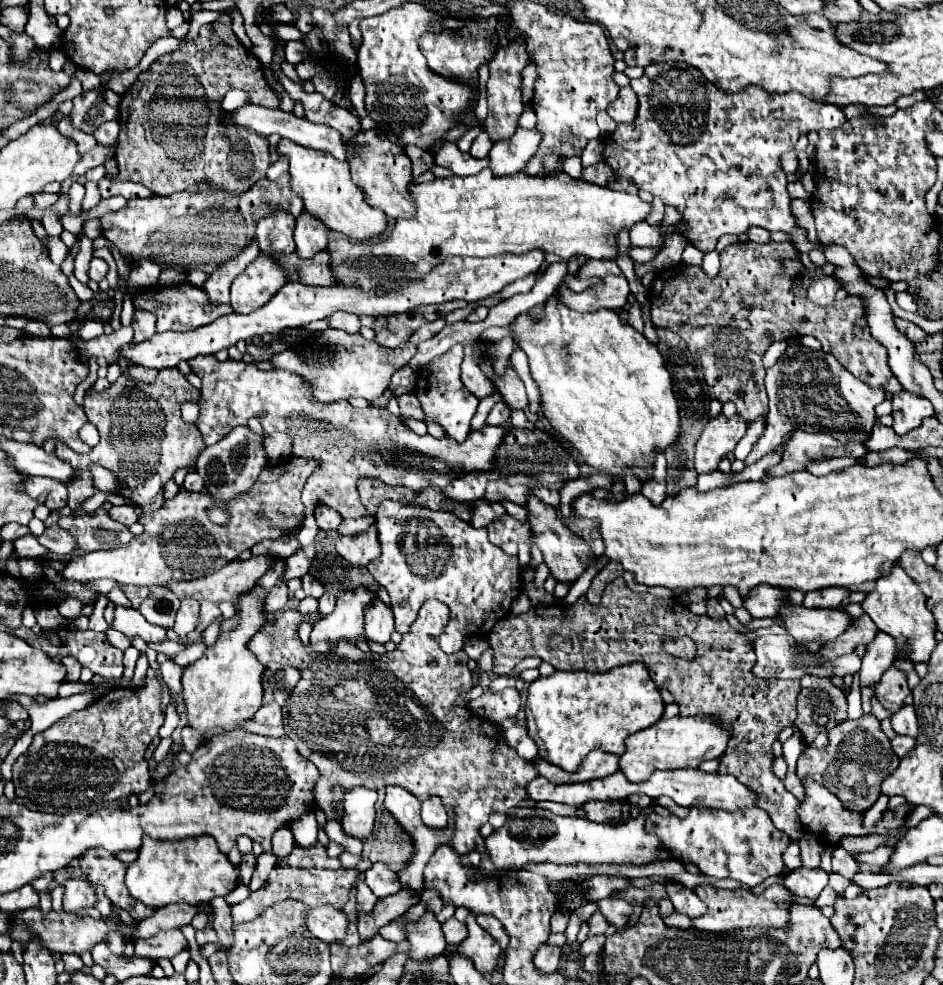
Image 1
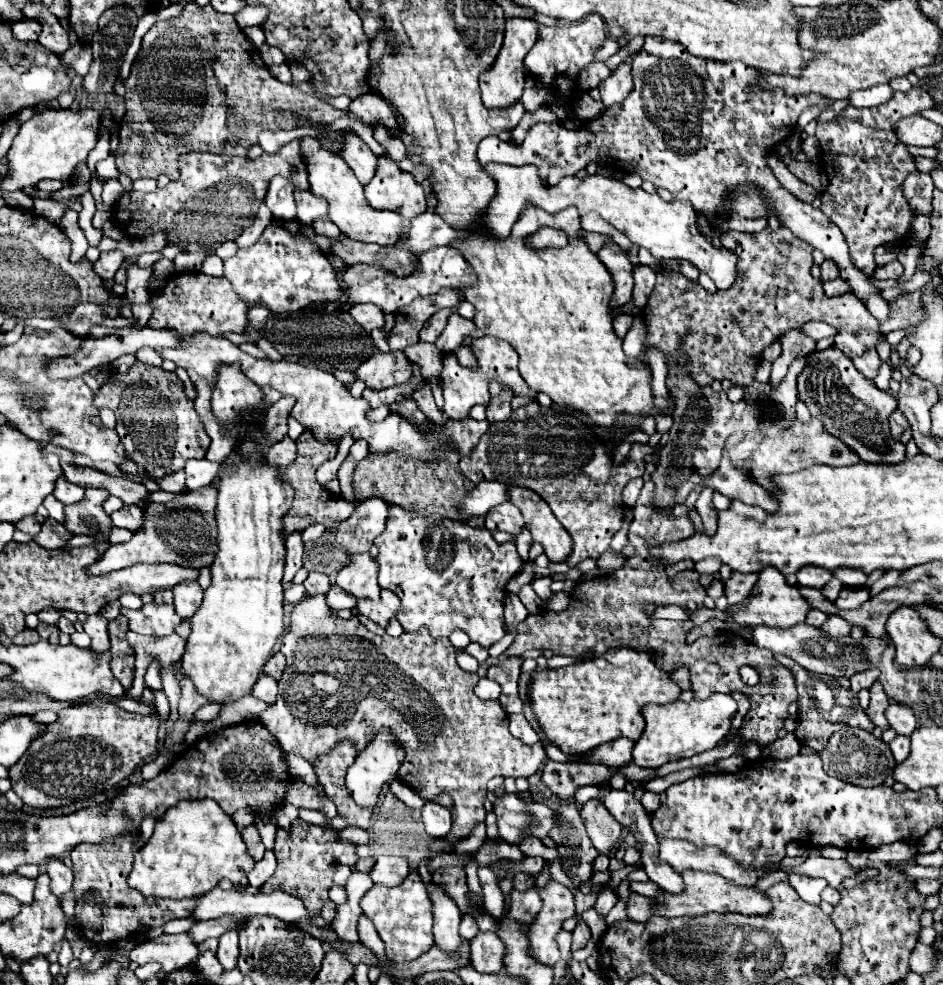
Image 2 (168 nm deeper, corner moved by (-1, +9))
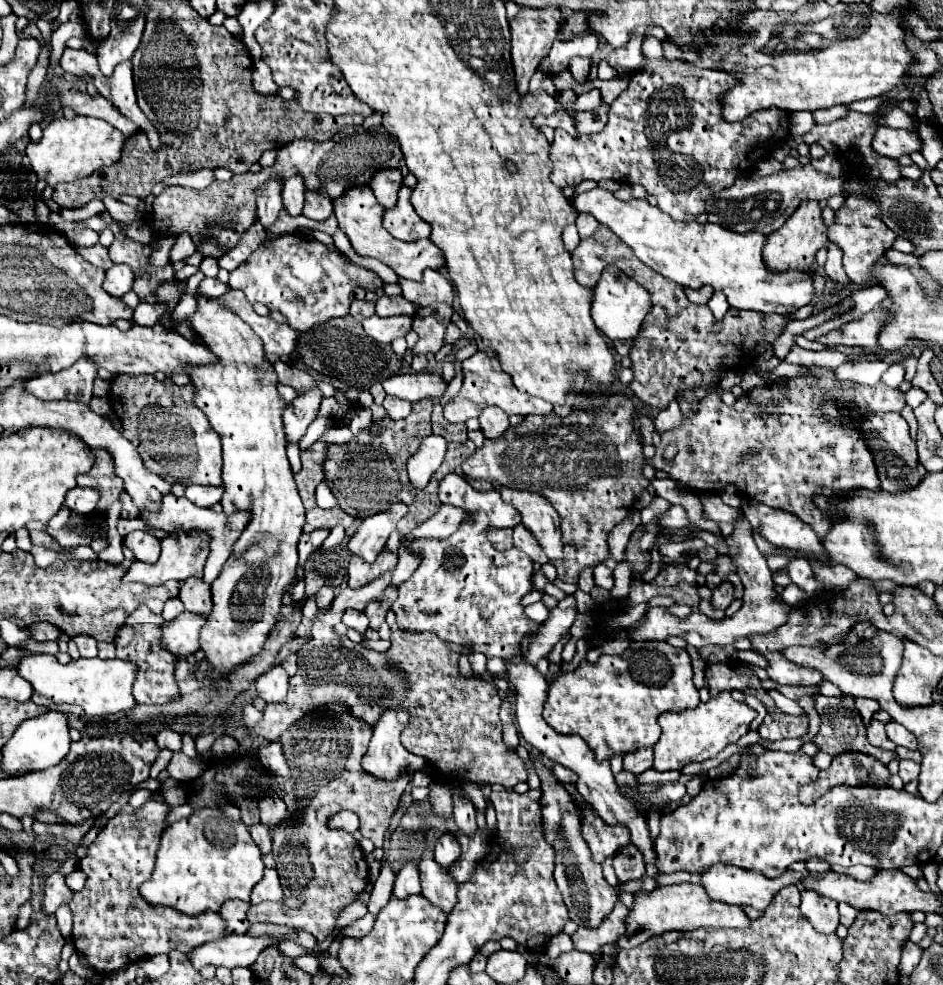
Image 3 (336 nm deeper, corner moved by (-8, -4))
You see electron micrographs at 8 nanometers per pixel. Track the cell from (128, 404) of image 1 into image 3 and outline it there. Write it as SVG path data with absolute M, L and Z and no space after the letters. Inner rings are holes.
M119 375L111 383L111 403L115 415L123 425L123 437L131 441L141 453L141 459L147 469L159 473L165 481L179 485L223 485L221 479L221 439L211 429L203 411L193 405L193 389L191 385L179 387L171 379L157 381L153 375Z

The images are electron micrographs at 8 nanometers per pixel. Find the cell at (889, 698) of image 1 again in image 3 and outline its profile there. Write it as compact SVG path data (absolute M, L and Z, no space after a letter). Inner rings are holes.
M871 721L869 729L867 729L867 741L875 747L887 749L887 751L895 751L895 743L889 741L889 737L885 735L885 725L879 721Z

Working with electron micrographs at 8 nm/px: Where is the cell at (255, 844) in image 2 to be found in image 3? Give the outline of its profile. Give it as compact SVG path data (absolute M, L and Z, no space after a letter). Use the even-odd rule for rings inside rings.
M257 823L257 825L249 827L249 833L251 833L253 841L259 845L263 857L267 853L271 853L271 831L269 831L269 827L265 827L263 823Z

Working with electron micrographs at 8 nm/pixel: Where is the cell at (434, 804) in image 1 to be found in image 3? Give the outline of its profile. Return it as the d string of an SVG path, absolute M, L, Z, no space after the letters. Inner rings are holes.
M443 833L437 841L435 841L435 861L449 871L451 865L461 857L461 845L457 841L457 837L453 833Z

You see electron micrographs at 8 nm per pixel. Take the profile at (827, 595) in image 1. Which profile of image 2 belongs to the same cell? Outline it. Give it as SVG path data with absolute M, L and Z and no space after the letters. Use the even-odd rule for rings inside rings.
M802 568L802 570L796 574L798 586L816 588L816 590L822 590L832 576L834 576L834 574L832 574L832 572L824 572L824 568Z

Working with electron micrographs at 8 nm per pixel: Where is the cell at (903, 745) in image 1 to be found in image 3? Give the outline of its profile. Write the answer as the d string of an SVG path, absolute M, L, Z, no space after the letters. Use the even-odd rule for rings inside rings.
M901 759L899 761L899 777L903 779L903 783L909 783L909 781L917 779L919 777L919 765L913 763L913 761Z

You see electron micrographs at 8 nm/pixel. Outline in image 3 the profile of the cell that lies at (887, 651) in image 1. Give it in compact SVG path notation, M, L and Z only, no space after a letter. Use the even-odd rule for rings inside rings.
M859 697L859 699L855 699L855 709L857 709L857 713L861 715L865 727L869 727L871 717L879 711L879 703L873 701L873 699L861 699L861 697Z

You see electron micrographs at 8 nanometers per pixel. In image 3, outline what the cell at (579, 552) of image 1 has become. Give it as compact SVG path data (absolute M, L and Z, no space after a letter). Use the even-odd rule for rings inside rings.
M501 487L499 493L503 501L511 503L521 513L523 525L531 529L531 533L535 535L535 539L539 541L547 557L551 561L563 557L563 549L561 549L563 543L561 543L561 533L559 533L561 519L555 507L539 493L517 491L517 489L507 489L507 487Z

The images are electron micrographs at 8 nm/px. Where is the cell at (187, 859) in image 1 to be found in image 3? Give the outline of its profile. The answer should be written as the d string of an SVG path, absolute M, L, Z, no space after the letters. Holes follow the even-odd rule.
M197 811L163 831L153 875L139 889L147 903L193 915L203 911L219 913L221 905L229 899L249 901L251 889L263 879L265 871L261 851L243 823L233 823L231 831L223 831L211 817L221 817L221 813Z

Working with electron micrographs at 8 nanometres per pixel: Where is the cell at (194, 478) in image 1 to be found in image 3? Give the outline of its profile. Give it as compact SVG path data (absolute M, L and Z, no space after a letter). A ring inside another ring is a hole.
M189 485L185 489L185 497L199 505L199 507L211 507L215 503L221 501L221 495L223 495L223 489L221 487L203 487L203 485Z

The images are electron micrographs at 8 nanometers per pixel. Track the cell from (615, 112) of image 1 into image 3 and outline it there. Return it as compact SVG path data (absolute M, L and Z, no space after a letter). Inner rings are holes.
M639 27L631 34L631 38L627 41L625 47L621 49L613 49L613 53L609 55L609 65L615 67L617 71L621 71L621 75L629 75L635 73L633 67L639 65L643 61L643 51L641 51L641 41L644 39L646 32L645 27Z

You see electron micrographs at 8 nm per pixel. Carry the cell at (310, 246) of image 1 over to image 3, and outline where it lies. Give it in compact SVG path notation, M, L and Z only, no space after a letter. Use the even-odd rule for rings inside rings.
M307 191L305 207L303 207L305 217L315 219L315 221L325 221L331 213L333 213L333 199L331 197L327 197L325 193Z

